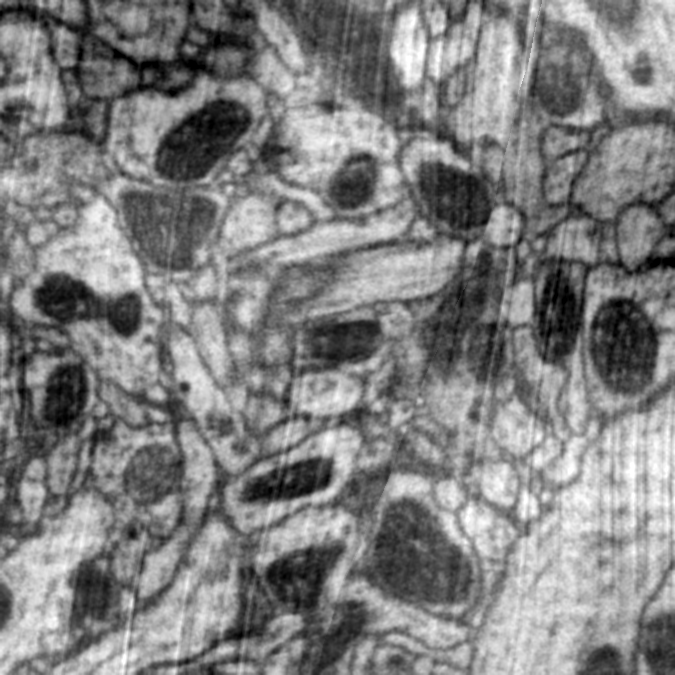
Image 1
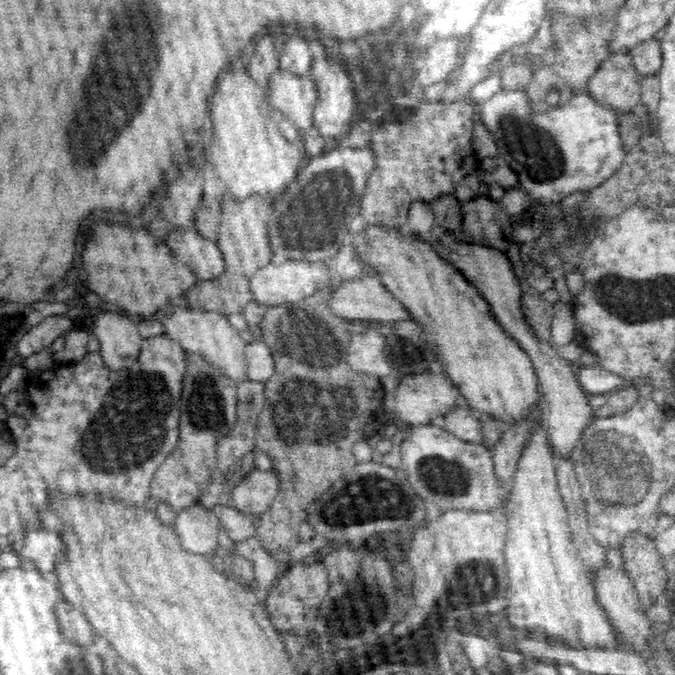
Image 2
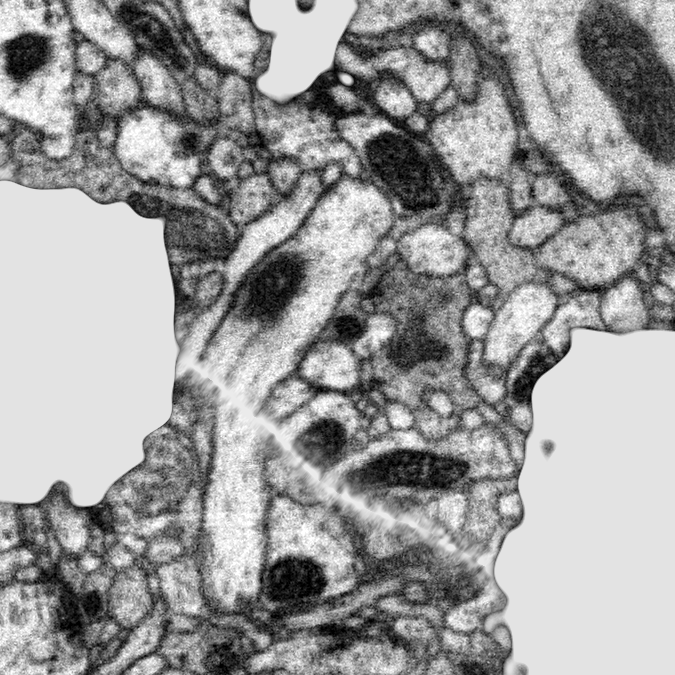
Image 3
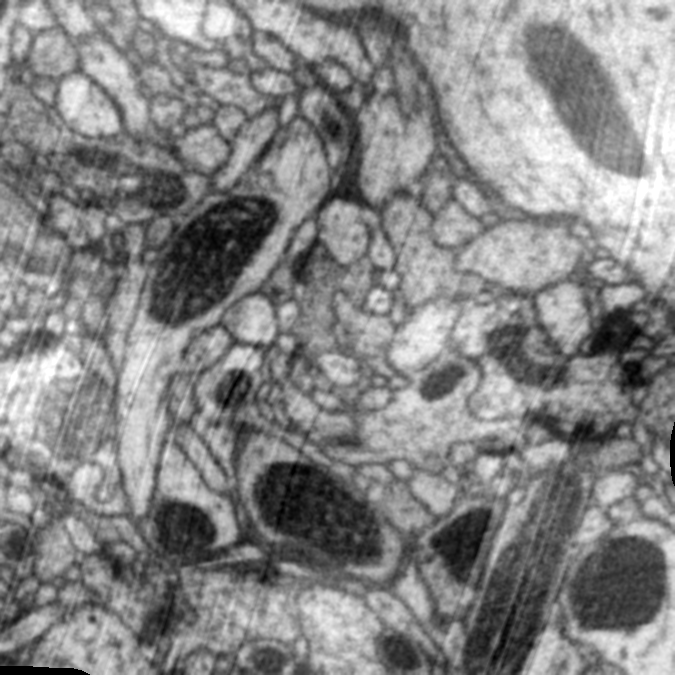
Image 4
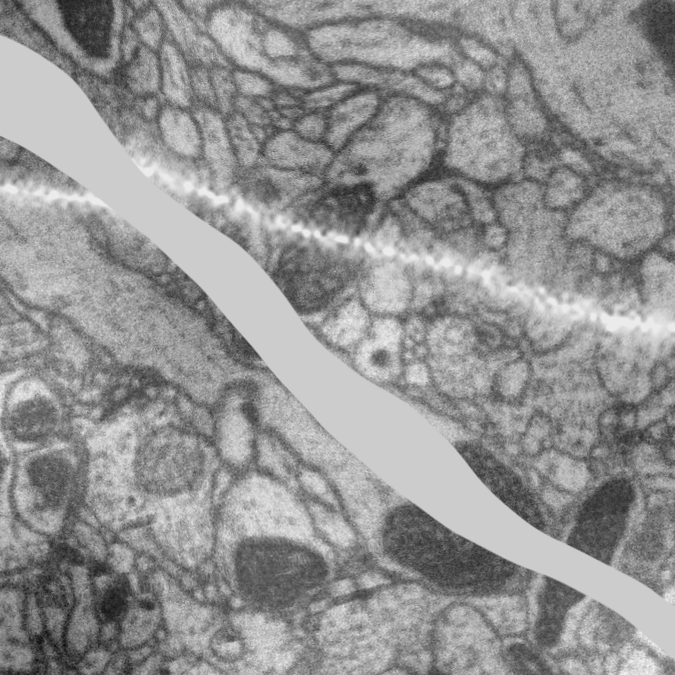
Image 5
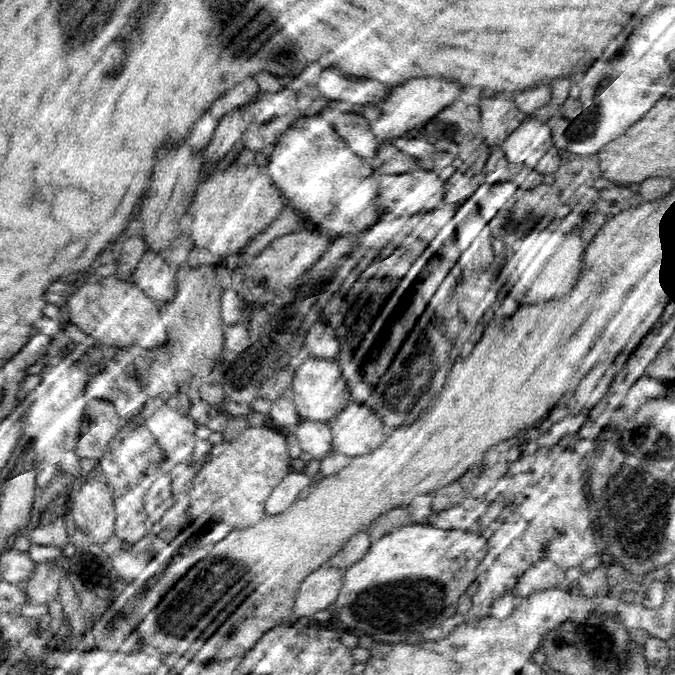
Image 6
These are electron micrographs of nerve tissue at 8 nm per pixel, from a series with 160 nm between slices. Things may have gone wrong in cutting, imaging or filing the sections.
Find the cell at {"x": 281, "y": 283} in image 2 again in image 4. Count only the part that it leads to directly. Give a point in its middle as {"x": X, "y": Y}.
{"x": 339, "y": 225}

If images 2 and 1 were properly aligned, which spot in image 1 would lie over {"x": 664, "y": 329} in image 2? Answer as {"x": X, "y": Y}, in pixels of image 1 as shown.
{"x": 87, "y": 345}

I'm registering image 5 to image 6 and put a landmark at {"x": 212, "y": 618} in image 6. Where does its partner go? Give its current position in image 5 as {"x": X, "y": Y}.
{"x": 459, "y": 572}

